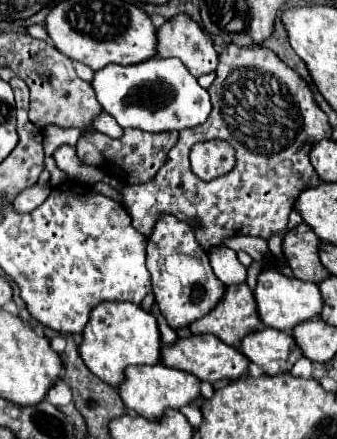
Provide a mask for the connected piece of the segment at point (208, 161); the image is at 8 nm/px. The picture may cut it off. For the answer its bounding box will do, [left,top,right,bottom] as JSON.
[191,140,235,180]

